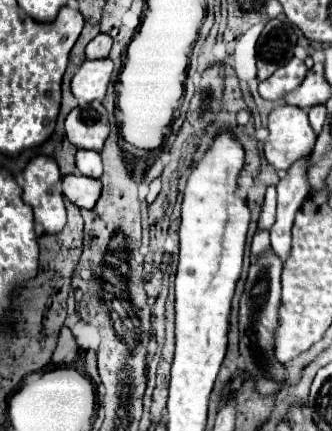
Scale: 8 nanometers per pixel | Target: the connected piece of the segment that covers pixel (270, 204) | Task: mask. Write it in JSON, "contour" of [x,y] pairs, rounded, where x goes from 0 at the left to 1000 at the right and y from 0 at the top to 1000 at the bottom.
{"contour":[[[807,434],[801,443],[801,466],[789,476],[789,494],[777,508],[777,531],[819,531],[831,508],[831,434]]]}

